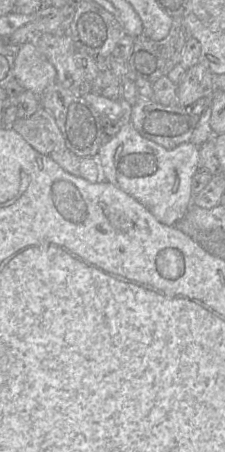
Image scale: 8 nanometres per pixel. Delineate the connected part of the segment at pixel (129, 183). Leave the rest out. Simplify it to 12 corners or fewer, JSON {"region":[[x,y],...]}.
{"region":[[127,121],[102,145],[101,179],[165,225],[192,204],[200,151],[166,149]]}

